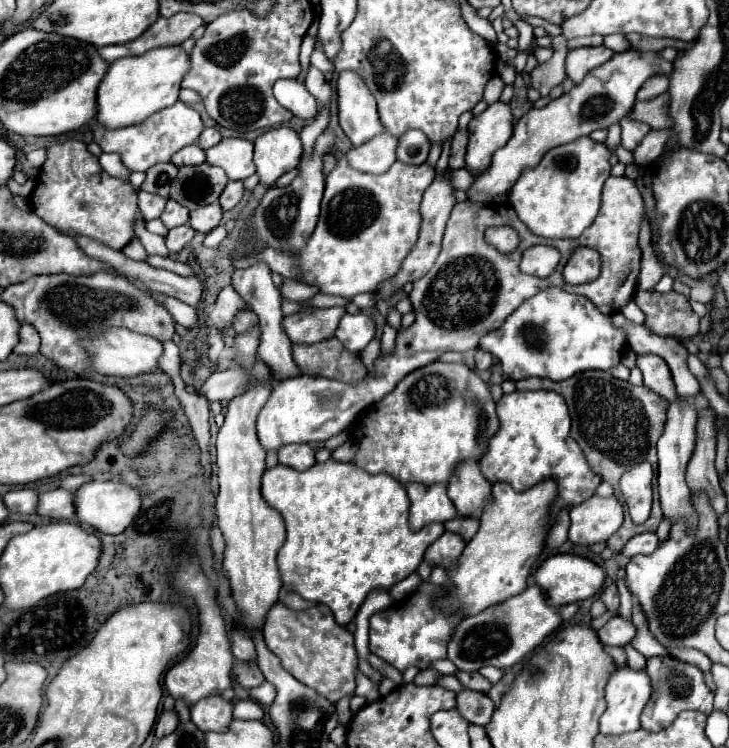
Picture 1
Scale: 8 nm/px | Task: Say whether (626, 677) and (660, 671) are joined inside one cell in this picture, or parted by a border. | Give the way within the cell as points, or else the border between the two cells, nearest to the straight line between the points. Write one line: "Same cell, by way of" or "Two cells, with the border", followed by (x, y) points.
Two cells, with the border (642, 728), (640, 718), (643, 709), (647, 706), (647, 703), (650, 701), (651, 695), (653, 694), (651, 678), (650, 675), (645, 671), (645, 668)

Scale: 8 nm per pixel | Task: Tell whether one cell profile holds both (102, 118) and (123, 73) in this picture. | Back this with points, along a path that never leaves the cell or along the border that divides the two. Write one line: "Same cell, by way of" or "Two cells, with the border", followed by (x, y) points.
Same cell, by way of (113, 96)

